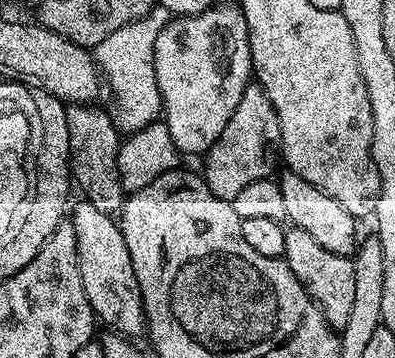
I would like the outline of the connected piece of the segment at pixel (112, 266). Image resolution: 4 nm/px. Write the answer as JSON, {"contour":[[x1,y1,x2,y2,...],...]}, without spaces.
{"contour":[[82,199,79,202,72,209,72,224,76,231,76,255,80,259,84,295,88,295,88,303,95,318,101,324,103,321,107,330,138,339,141,333,143,336,147,332,146,312,142,306,136,271,132,267,132,255,128,255,128,243,124,243,121,224,111,214,96,211,90,201]]}

